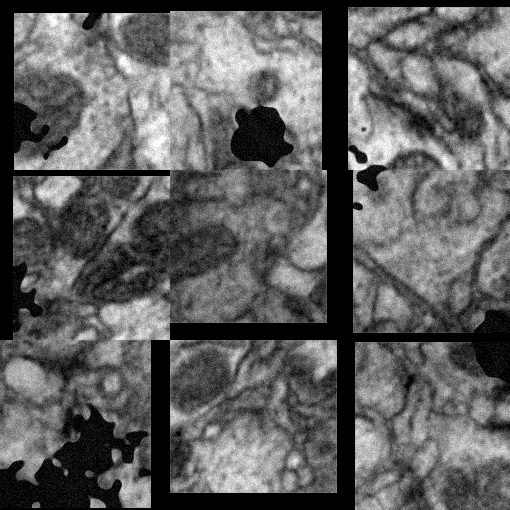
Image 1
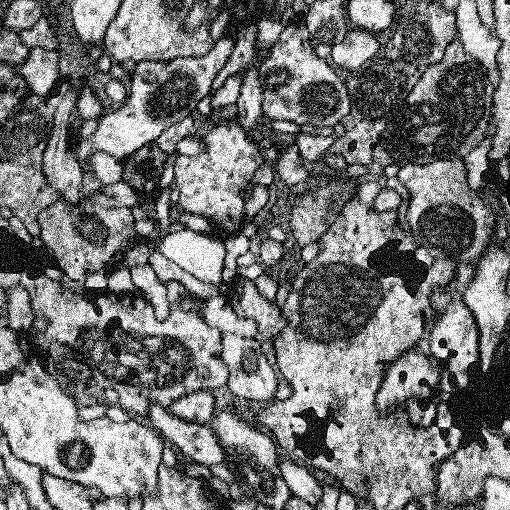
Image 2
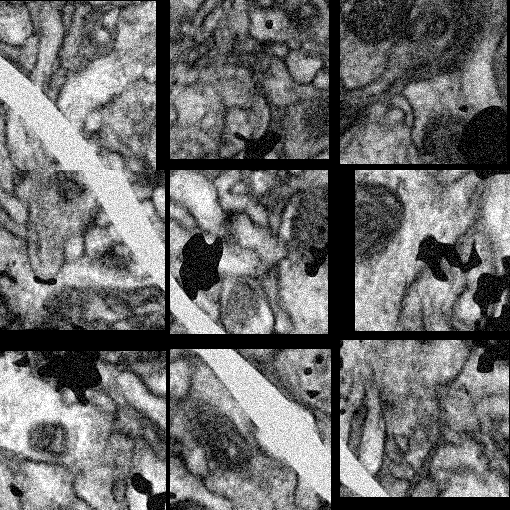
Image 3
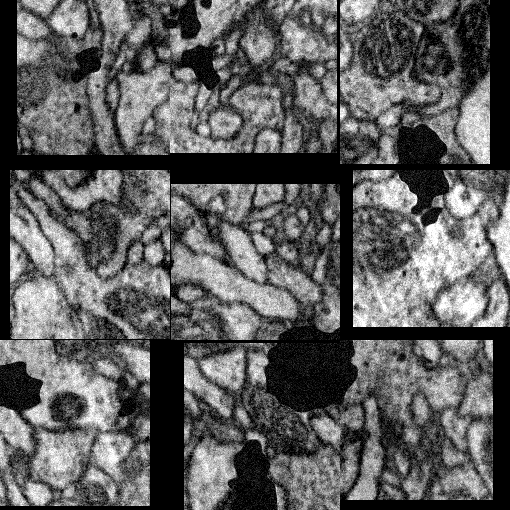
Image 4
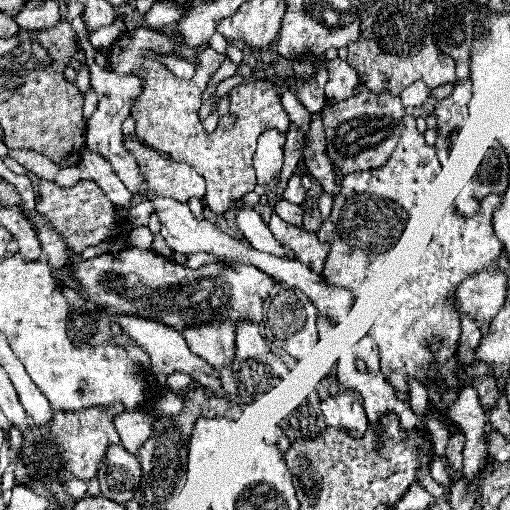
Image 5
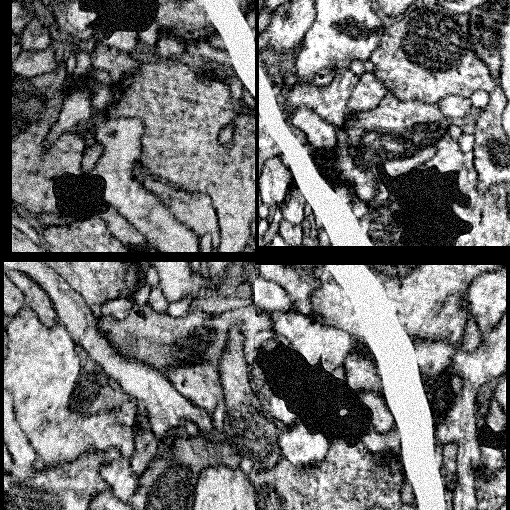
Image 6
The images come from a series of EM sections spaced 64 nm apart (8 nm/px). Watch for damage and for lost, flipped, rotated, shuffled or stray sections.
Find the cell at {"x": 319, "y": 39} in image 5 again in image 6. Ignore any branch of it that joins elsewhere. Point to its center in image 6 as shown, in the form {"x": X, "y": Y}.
{"x": 346, "y": 29}

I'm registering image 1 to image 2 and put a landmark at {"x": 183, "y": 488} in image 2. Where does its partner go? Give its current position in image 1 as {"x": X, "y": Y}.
{"x": 389, "y": 115}

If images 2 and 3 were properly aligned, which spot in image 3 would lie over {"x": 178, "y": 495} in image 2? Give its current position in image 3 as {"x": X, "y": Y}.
{"x": 161, "y": 476}

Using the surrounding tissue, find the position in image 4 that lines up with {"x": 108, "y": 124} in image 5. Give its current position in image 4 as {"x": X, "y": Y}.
{"x": 127, "y": 128}

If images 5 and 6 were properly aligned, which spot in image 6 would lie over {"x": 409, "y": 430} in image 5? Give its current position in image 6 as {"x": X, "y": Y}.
{"x": 375, "y": 458}

